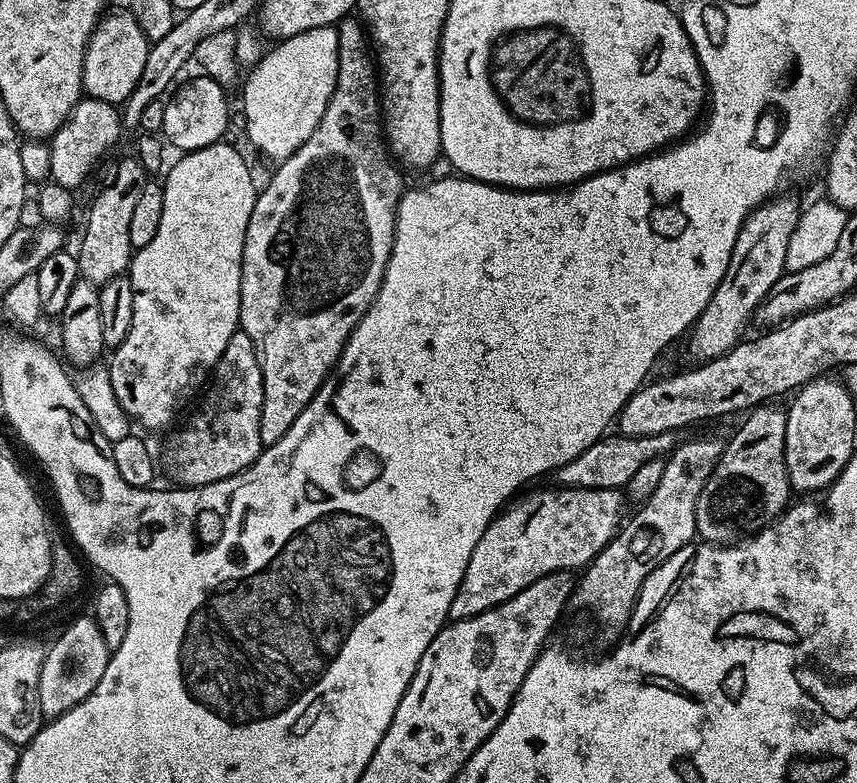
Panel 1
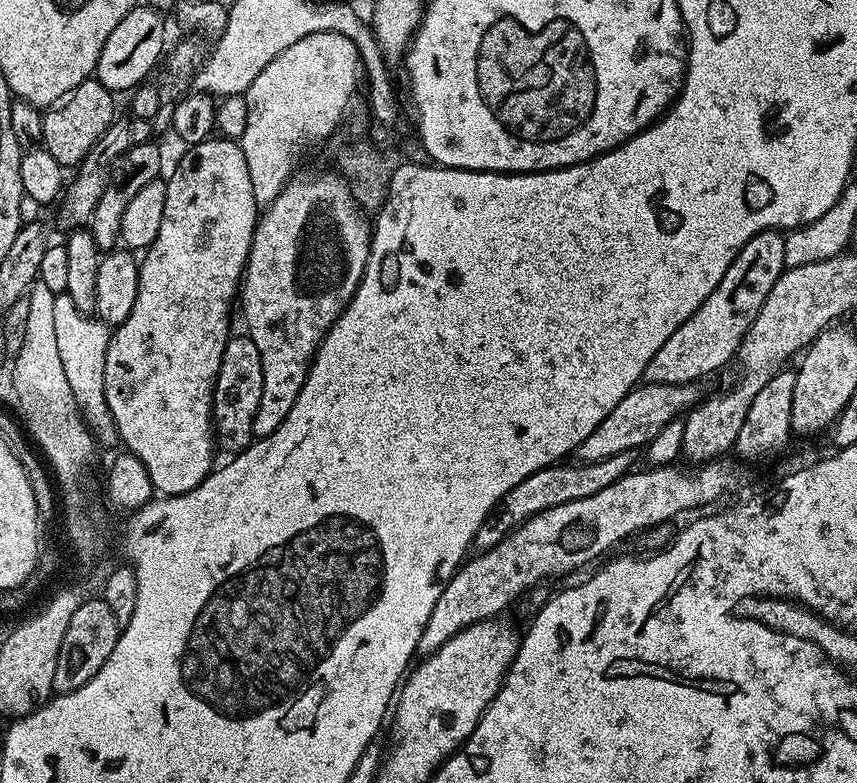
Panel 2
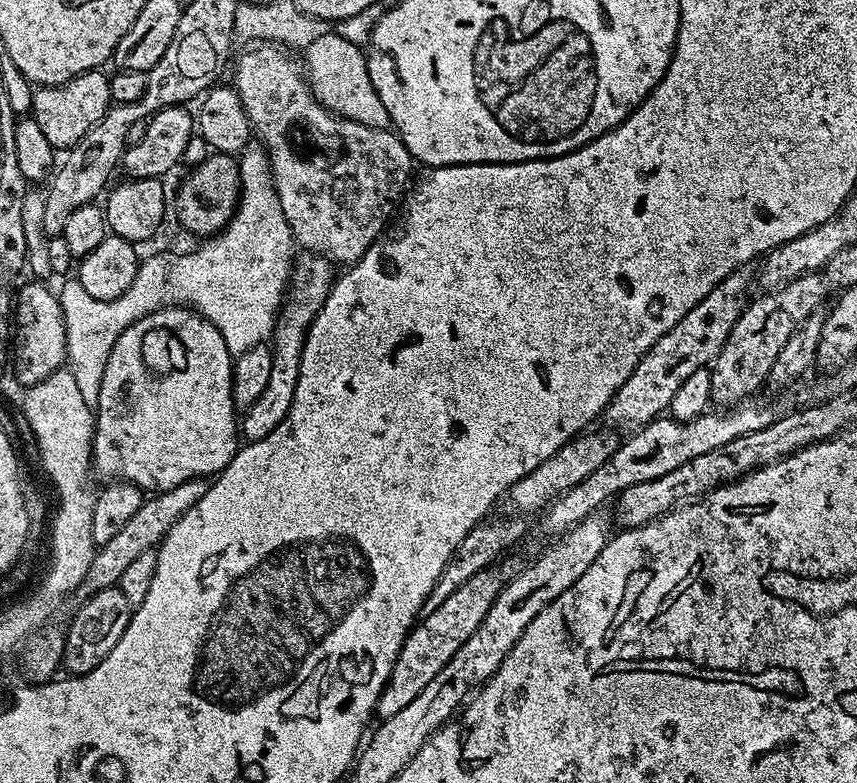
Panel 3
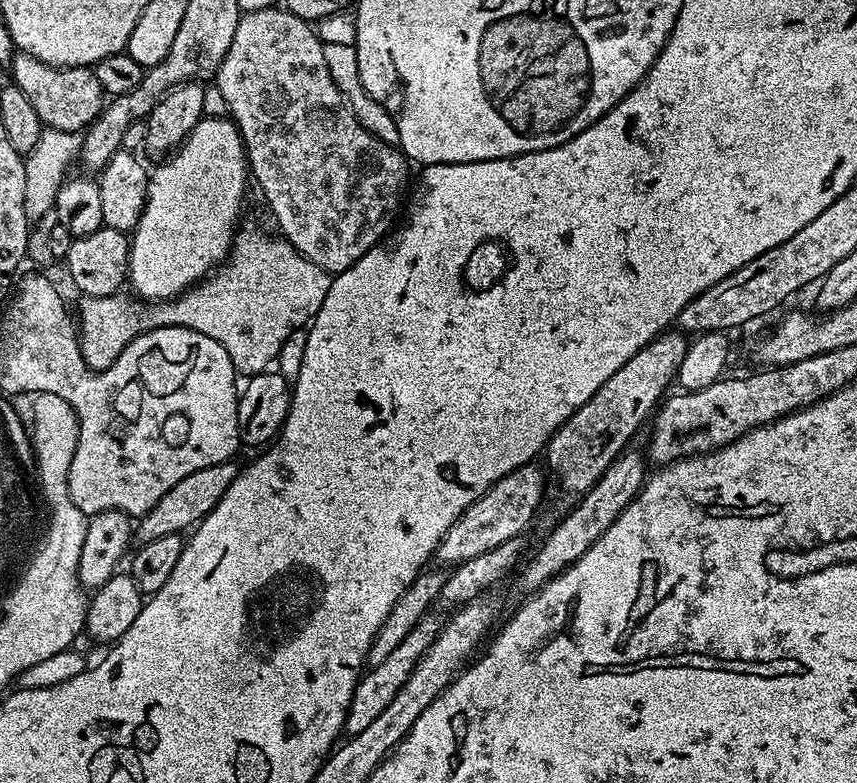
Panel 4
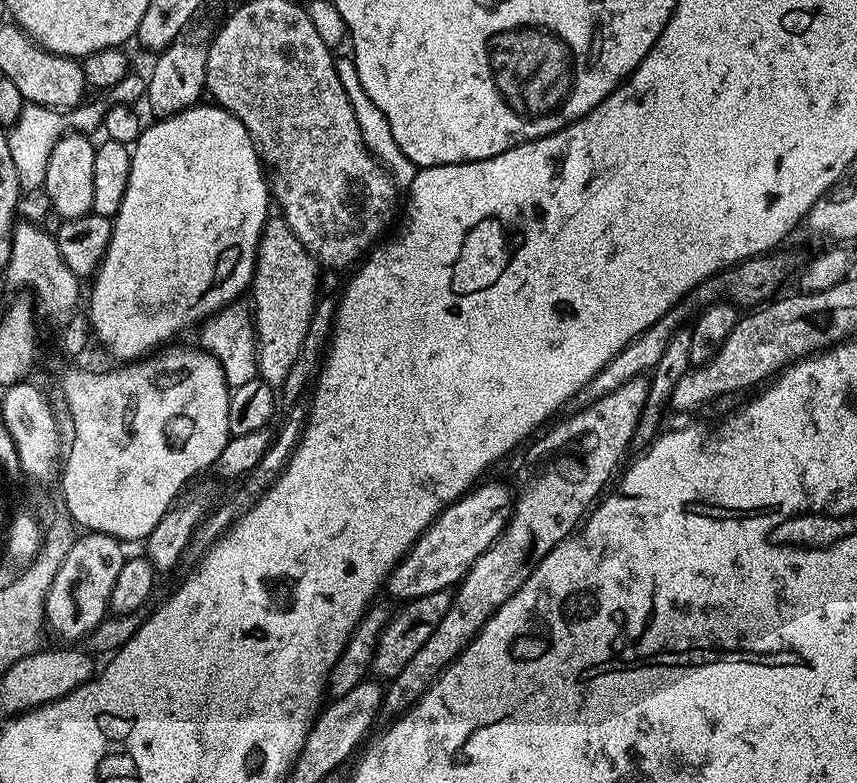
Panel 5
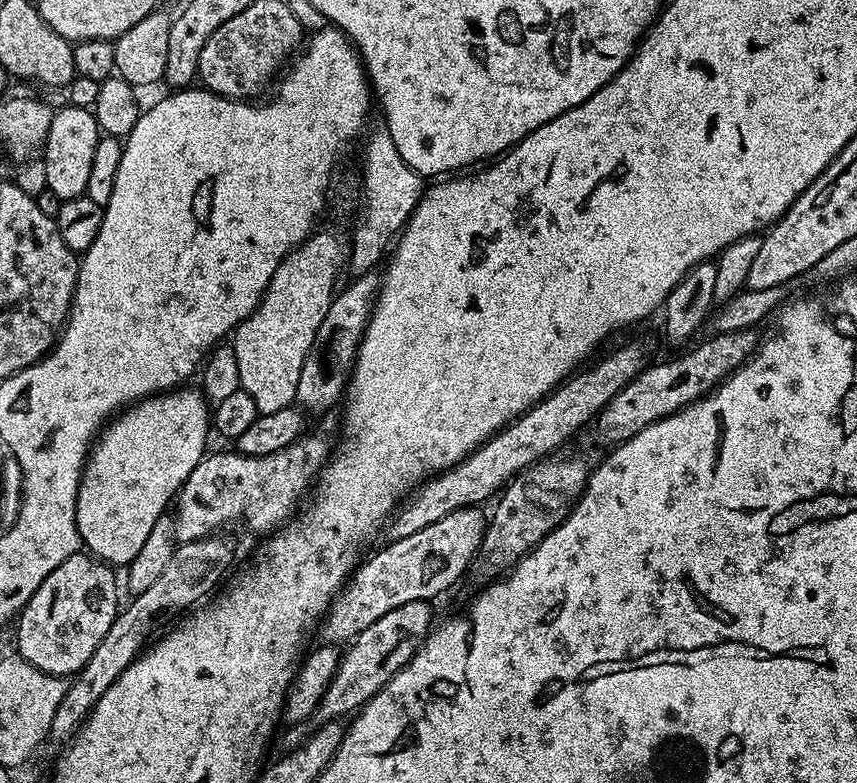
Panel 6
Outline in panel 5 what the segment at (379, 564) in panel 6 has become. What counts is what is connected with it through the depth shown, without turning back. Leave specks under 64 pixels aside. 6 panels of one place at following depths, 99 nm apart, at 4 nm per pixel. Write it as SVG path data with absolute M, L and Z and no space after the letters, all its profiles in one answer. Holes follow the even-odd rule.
M483 484L473 487L472 491L464 493L460 499L449 504L436 517L436 521L417 538L412 549L401 558L386 581L386 592L393 596L393 601L407 602L414 598L422 598L426 594L434 594L443 588L451 589L459 585L464 575L471 570L474 561L504 533L504 527L508 525L508 518L512 515L513 489L504 484Z

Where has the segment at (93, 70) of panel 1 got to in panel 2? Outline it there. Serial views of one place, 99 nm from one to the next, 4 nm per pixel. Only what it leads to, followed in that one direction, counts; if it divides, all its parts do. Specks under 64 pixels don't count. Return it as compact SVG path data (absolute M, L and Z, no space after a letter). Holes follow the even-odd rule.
M137 3L110 30L110 38L106 38L106 46L102 46L102 54L98 54L94 79L102 82L114 94L131 93L149 79L148 76L156 68L160 55L164 52L164 20L165 17L155 8L148 7L147 3Z

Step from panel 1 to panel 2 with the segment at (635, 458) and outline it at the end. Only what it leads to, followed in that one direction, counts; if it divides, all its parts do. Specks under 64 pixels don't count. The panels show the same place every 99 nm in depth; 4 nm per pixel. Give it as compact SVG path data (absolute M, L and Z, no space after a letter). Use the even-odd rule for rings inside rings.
M623 452L589 464L557 462L551 464L549 468L530 474L525 480L518 482L514 490L505 494L492 513L482 522L482 526L478 526L478 534L474 541L475 551L482 553L498 546L498 542L505 540L518 525L526 523L530 518L534 518L534 514L540 514L542 510L562 506L562 502L578 502L578 498L590 498L590 494L598 494L598 490L606 490L606 486L614 486L618 478L627 476L633 471L632 458L634 458L632 452Z

